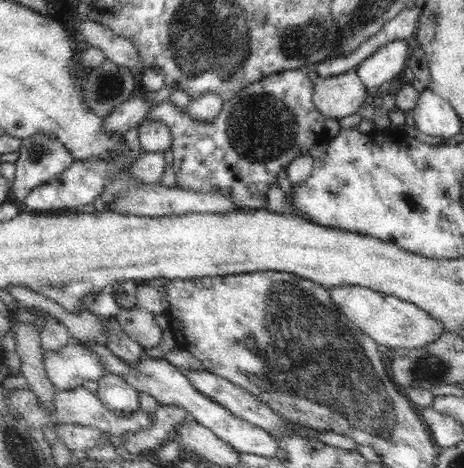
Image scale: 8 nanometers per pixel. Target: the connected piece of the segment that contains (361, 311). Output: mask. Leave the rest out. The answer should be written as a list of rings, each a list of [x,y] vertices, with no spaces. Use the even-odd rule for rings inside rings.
[[[333,286],[327,288],[327,291],[329,291],[331,300],[340,308],[347,319],[355,323],[355,326],[361,328],[361,330],[367,333],[377,344],[383,344],[383,346],[386,346],[388,349],[399,349],[402,347],[406,350],[423,348],[423,346],[427,346],[429,342],[435,342],[445,331],[443,323],[431,316],[431,313],[427,313],[417,307],[417,305],[401,300],[395,295],[386,295],[382,292],[375,292],[370,288],[360,286]]]

